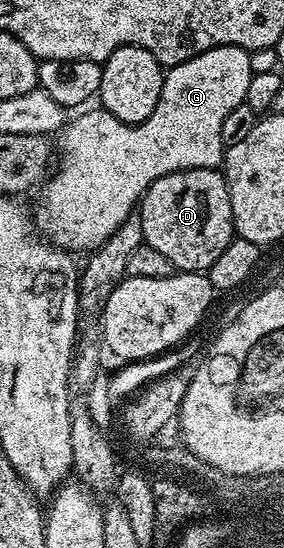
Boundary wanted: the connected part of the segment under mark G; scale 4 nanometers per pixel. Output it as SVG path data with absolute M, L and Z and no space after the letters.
M215 47L190 57L190 61L167 68L158 105L154 113L141 123L120 123L118 117L103 109L81 110L77 114L81 115L73 123L65 122L58 131L60 147L65 151L64 160L56 172L51 172L52 180L50 175L43 184L44 200L36 215L34 211L38 227L40 222L41 229L52 234L51 242L69 253L97 249L137 210L148 186L158 177L186 169L219 168L226 150L222 141L222 125L230 109L245 102L246 89L250 89L254 74L248 56L249 52L240 47Z

